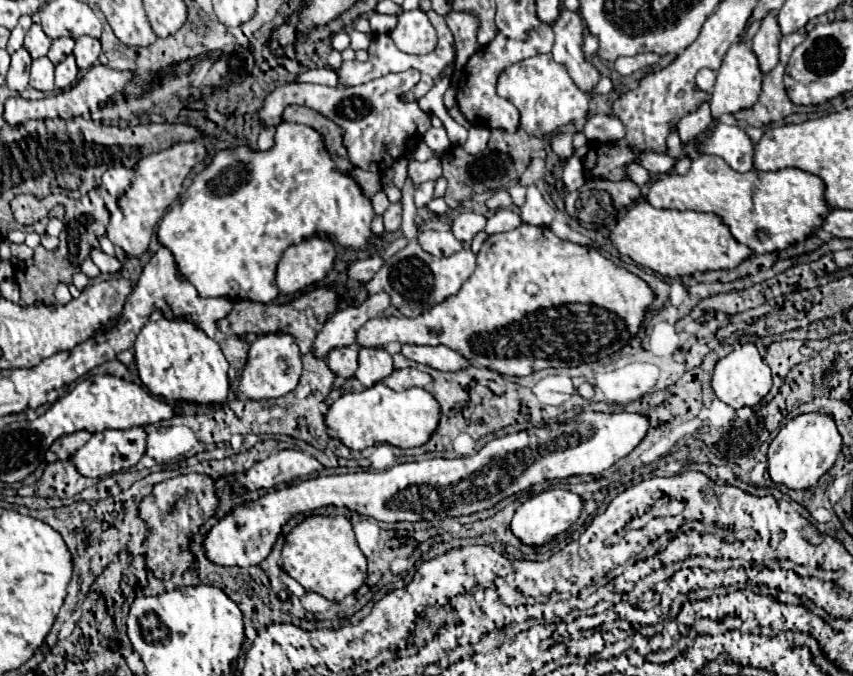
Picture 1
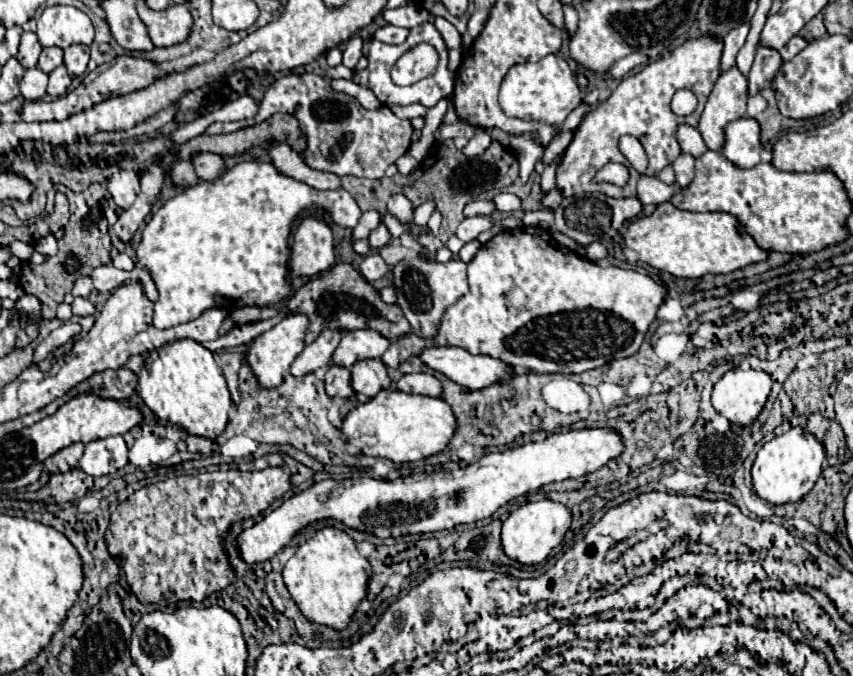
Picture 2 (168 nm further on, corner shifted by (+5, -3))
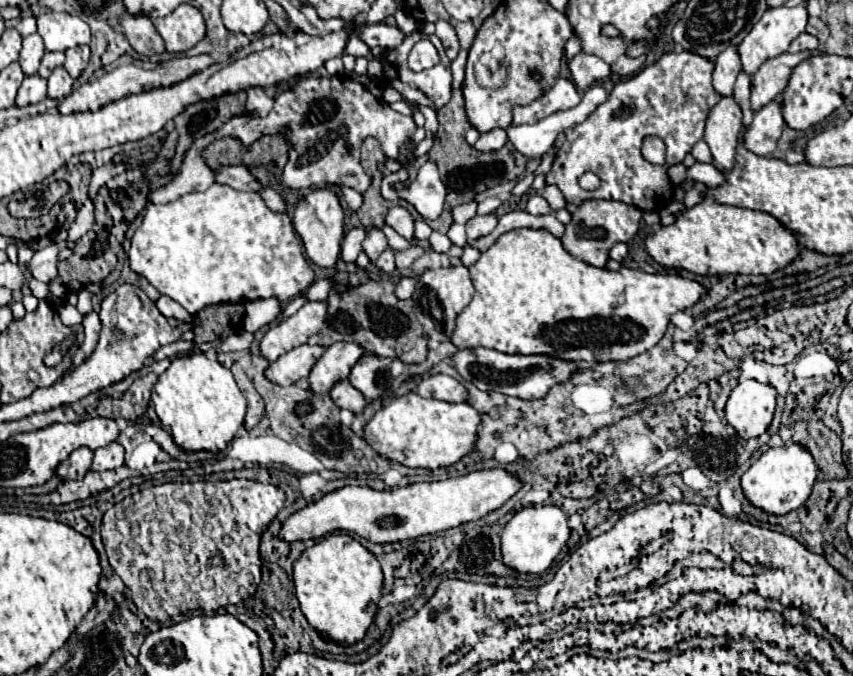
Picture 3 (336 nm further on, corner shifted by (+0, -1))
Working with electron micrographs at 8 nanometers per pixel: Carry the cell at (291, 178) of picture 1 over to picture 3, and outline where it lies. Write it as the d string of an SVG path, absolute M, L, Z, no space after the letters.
M212 184L206 192L184 194L168 204L150 204L130 246L130 268L148 278L162 294L178 302L190 316L212 304L246 304L256 298L288 302L302 296L314 282L301 241L286 212L274 212L262 200L262 192L238 192L224 184Z

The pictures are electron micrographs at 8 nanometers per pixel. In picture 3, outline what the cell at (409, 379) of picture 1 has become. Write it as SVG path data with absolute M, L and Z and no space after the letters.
M434 374L434 376L422 378L418 382L416 392L424 398L436 398L444 402L464 402L466 400L464 386L446 374Z

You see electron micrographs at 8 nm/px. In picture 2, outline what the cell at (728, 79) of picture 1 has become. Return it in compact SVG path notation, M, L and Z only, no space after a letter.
M731 68L721 74L713 86L697 126L709 150L721 150L721 144L725 142L725 124L743 118L745 104L747 78L737 68Z

